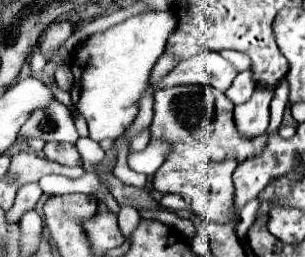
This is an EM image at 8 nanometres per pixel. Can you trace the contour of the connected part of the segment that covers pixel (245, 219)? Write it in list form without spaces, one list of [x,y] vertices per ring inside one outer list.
[[[253,197],[253,199],[241,209],[241,213],[237,215],[237,225],[235,225],[235,229],[237,229],[237,235],[239,235],[243,241],[245,241],[245,237],[247,237],[247,229],[251,227],[251,223],[253,223],[255,217],[257,217],[259,207],[261,207],[259,197]]]

